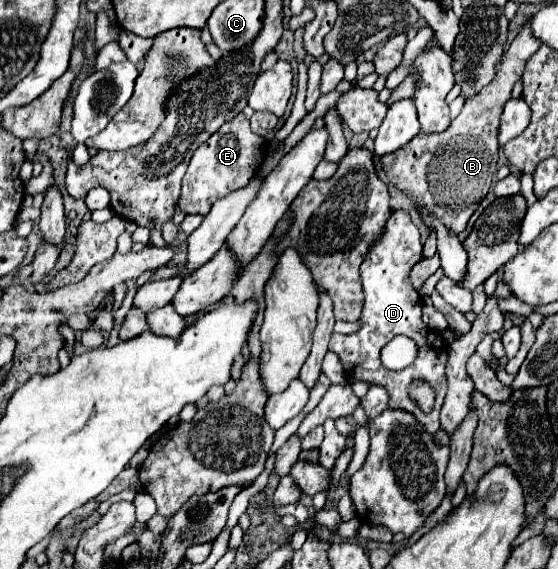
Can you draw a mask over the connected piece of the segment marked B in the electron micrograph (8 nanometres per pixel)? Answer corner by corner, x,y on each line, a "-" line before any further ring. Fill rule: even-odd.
526,23
520,35
504,51
504,57
500,57
500,65
496,65
496,77
492,83
480,89
480,93
476,93
470,101
466,101
460,115
452,119
446,131
418,133
406,147
381,158
388,179
400,189
418,193
418,199
424,201
428,211
444,221
444,225
448,225
456,235
466,229
468,219
490,191
498,165
500,145
496,145
496,137
502,107
510,99
512,85
522,77
522,69
528,57
536,53
540,45
542,43
532,37

